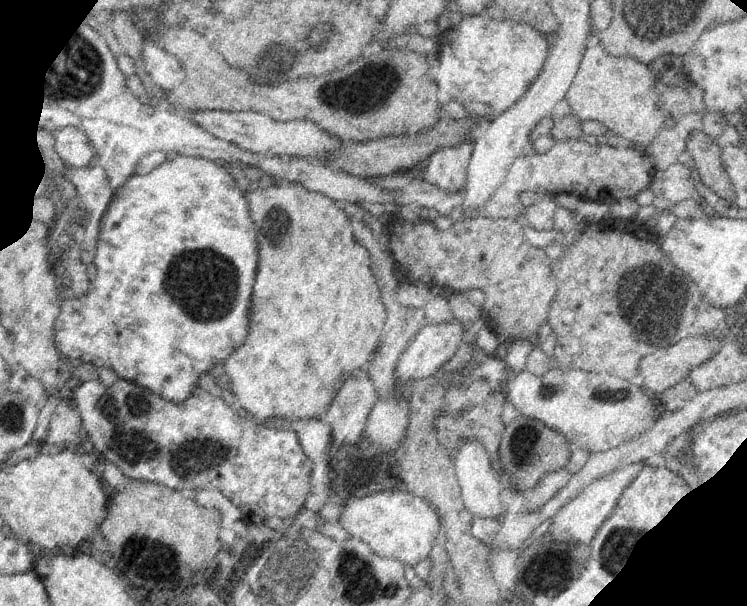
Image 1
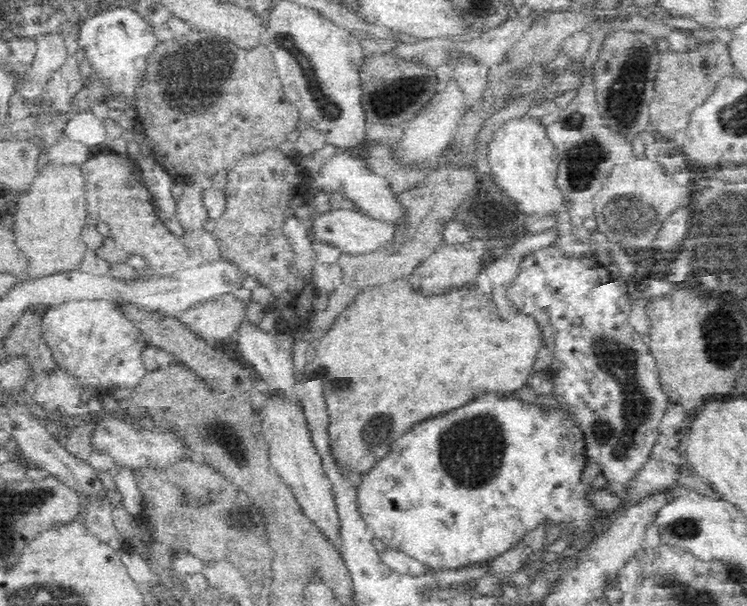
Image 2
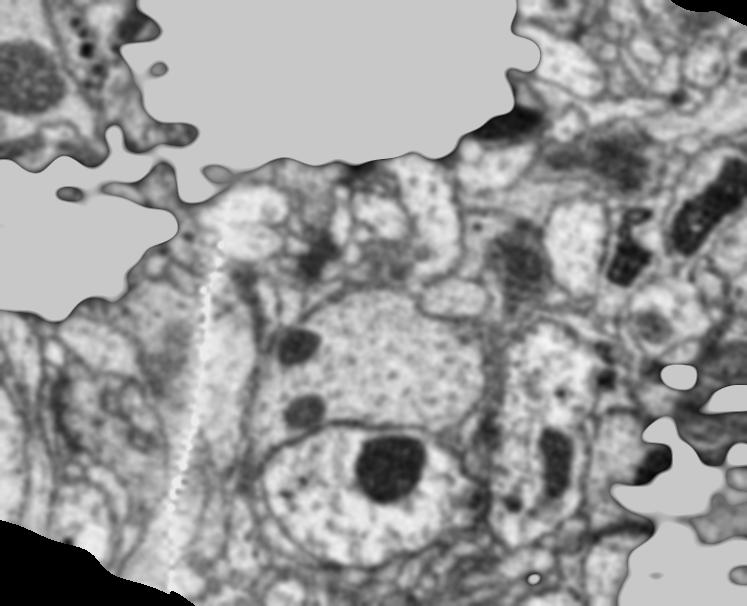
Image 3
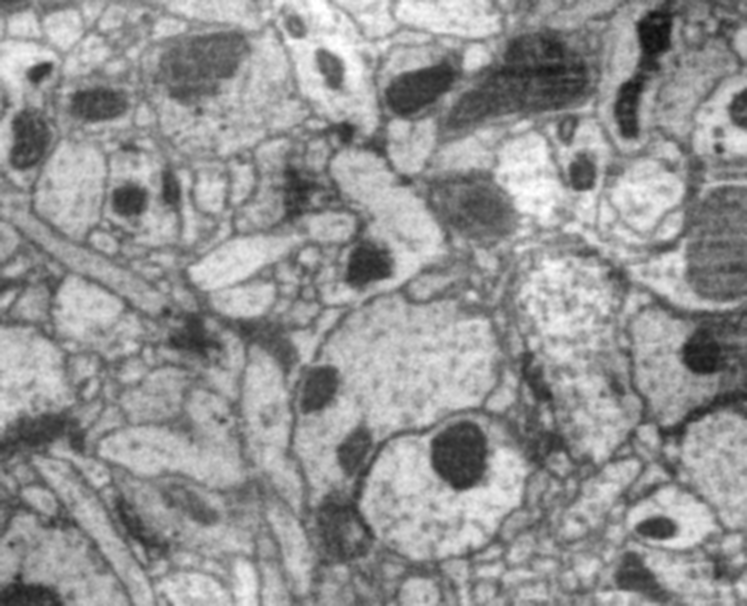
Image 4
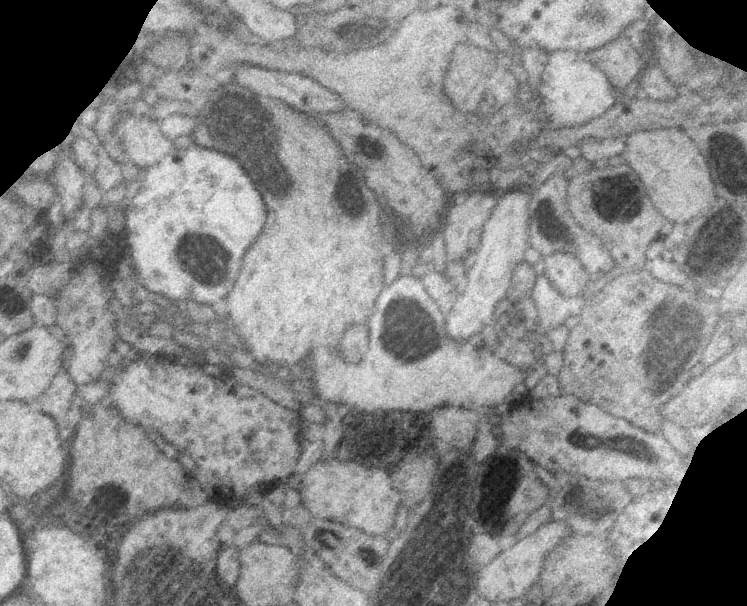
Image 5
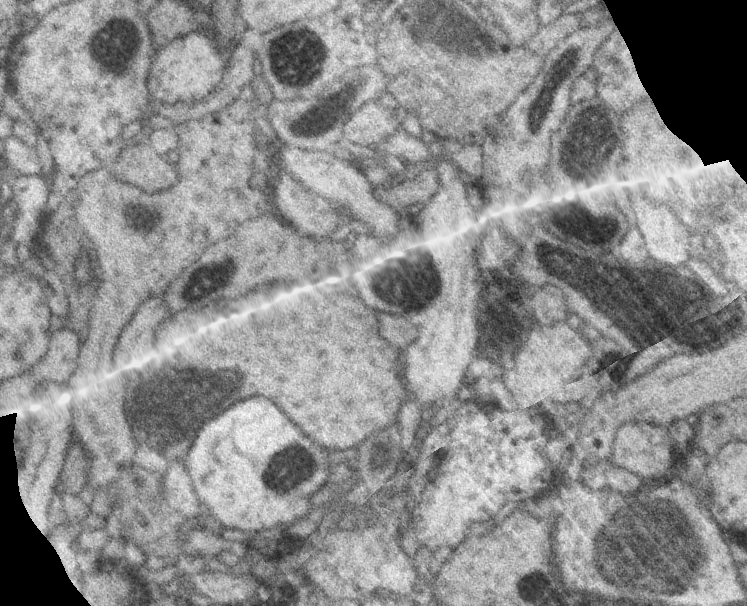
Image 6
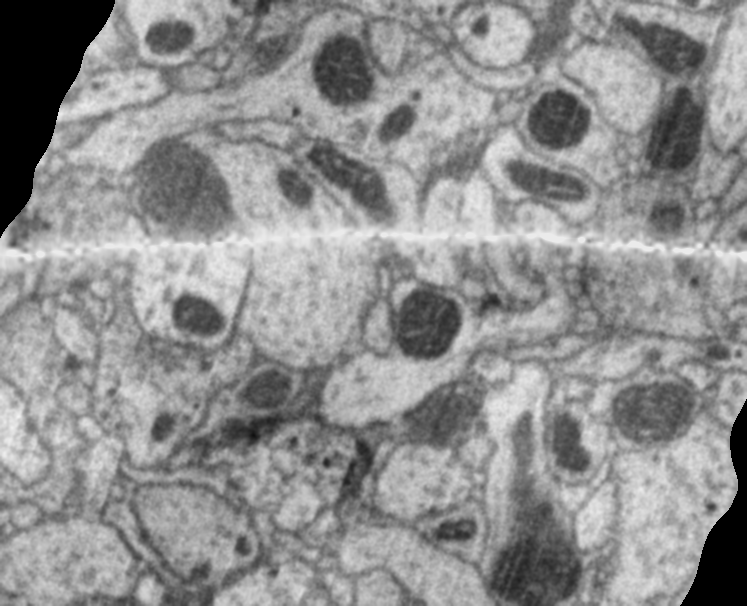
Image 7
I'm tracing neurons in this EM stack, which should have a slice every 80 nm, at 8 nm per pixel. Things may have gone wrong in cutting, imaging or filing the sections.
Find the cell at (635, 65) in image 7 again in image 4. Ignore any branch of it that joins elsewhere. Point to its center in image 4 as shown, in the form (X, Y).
(69, 192)

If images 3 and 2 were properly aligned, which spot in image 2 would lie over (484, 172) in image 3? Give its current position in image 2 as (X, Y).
(408, 147)

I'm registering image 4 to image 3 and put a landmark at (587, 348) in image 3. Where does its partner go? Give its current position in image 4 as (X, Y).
(589, 261)

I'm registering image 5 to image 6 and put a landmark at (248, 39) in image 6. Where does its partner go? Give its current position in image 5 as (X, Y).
(624, 147)

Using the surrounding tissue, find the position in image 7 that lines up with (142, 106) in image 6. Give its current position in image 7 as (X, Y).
(434, 15)

